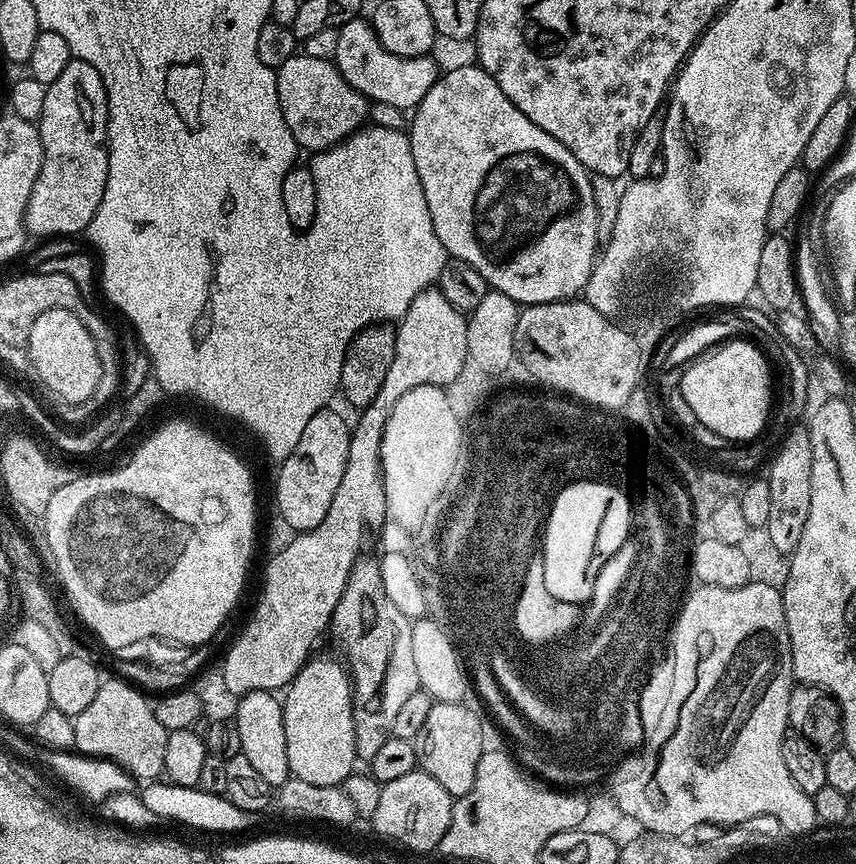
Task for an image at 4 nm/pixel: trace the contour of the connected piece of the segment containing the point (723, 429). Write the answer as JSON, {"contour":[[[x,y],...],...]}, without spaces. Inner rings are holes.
{"contour":[[[735,340],[721,343],[717,347],[721,348],[713,356],[704,354],[691,361],[683,369],[679,388],[698,418],[727,442],[755,441],[768,420],[768,364],[754,345],[747,344],[744,340]]]}

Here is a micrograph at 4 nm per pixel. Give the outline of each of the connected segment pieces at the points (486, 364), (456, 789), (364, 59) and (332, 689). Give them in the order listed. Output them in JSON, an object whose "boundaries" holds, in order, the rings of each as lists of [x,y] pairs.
{"boundaries":[[[[489,290],[480,304],[468,316],[467,360],[463,364],[462,382],[447,385],[453,394],[476,398],[487,387],[493,372],[511,367],[515,357],[515,337],[521,309],[515,300],[495,290]]],[[[433,703],[430,714],[426,717],[426,726],[418,737],[418,764],[423,772],[430,774],[434,782],[440,783],[455,798],[465,796],[474,786],[474,774],[478,762],[486,750],[484,728],[480,720],[467,708],[467,703]]],[[[367,19],[346,20],[339,25],[340,33],[336,36],[336,56],[334,63],[337,70],[369,101],[377,100],[388,108],[408,108],[414,110],[426,98],[426,94],[436,85],[438,71],[431,55],[418,57],[399,57],[386,50],[376,37],[376,31]]],[[[319,654],[313,655],[292,680],[287,689],[288,697],[283,697],[282,700],[289,773],[302,778],[302,782],[314,782],[314,786],[343,785],[344,779],[353,775],[355,768],[352,767],[357,767],[358,764],[354,742],[352,678],[348,675],[347,667],[339,659],[336,660]]]]}

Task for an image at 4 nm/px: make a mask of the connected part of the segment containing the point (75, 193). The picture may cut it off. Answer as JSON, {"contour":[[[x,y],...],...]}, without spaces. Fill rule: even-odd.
{"contour":[[[74,58],[66,70],[62,70],[62,75],[46,86],[46,102],[42,105],[38,127],[44,157],[42,170],[38,170],[30,202],[24,211],[24,227],[36,236],[83,233],[102,202],[108,181],[108,95],[98,70],[94,70],[90,62]]]}

